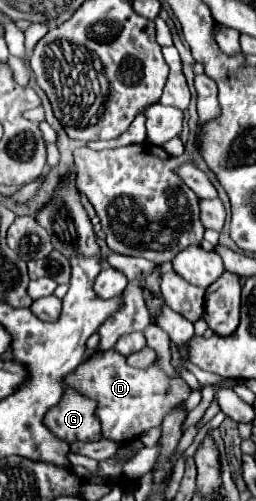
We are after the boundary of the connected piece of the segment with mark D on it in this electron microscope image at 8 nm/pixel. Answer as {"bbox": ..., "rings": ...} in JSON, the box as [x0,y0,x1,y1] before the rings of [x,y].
{"bbox":[65,350,191,444],"rings":[[[107,350],[101,354],[95,354],[87,358],[75,372],[71,372],[65,378],[67,386],[77,388],[79,392],[85,392],[85,396],[97,400],[97,416],[101,420],[103,428],[103,438],[111,438],[115,442],[125,444],[131,438],[141,436],[143,432],[157,428],[167,414],[167,410],[179,402],[183,402],[189,394],[191,388],[187,386],[185,380],[179,376],[167,378],[157,364],[151,364],[145,370],[131,368],[125,360],[115,350]]]}

